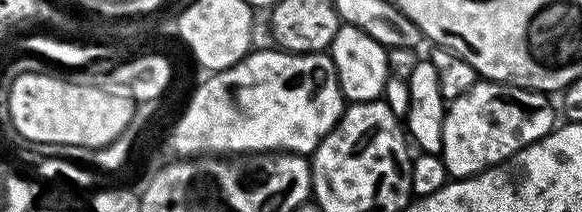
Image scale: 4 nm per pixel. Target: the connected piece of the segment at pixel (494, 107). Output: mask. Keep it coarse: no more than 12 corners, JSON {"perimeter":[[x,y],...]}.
{"perimeter":[[493,79],[447,104],[452,179],[505,163],[537,139],[543,94]]}

